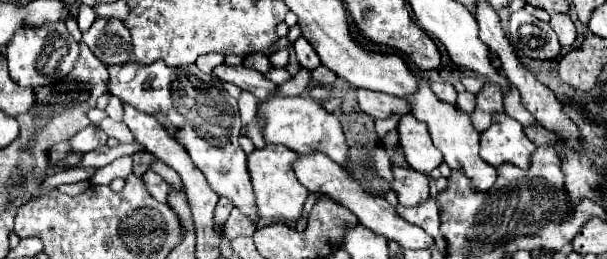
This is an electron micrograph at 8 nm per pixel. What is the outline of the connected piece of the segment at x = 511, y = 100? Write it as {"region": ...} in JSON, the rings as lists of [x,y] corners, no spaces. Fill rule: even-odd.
{"region":[[[509,85],[509,91],[505,93],[505,113],[511,115],[513,119],[517,119],[523,127],[535,123],[535,117],[523,107],[521,95],[519,95],[519,91],[517,91],[515,85]]]}

